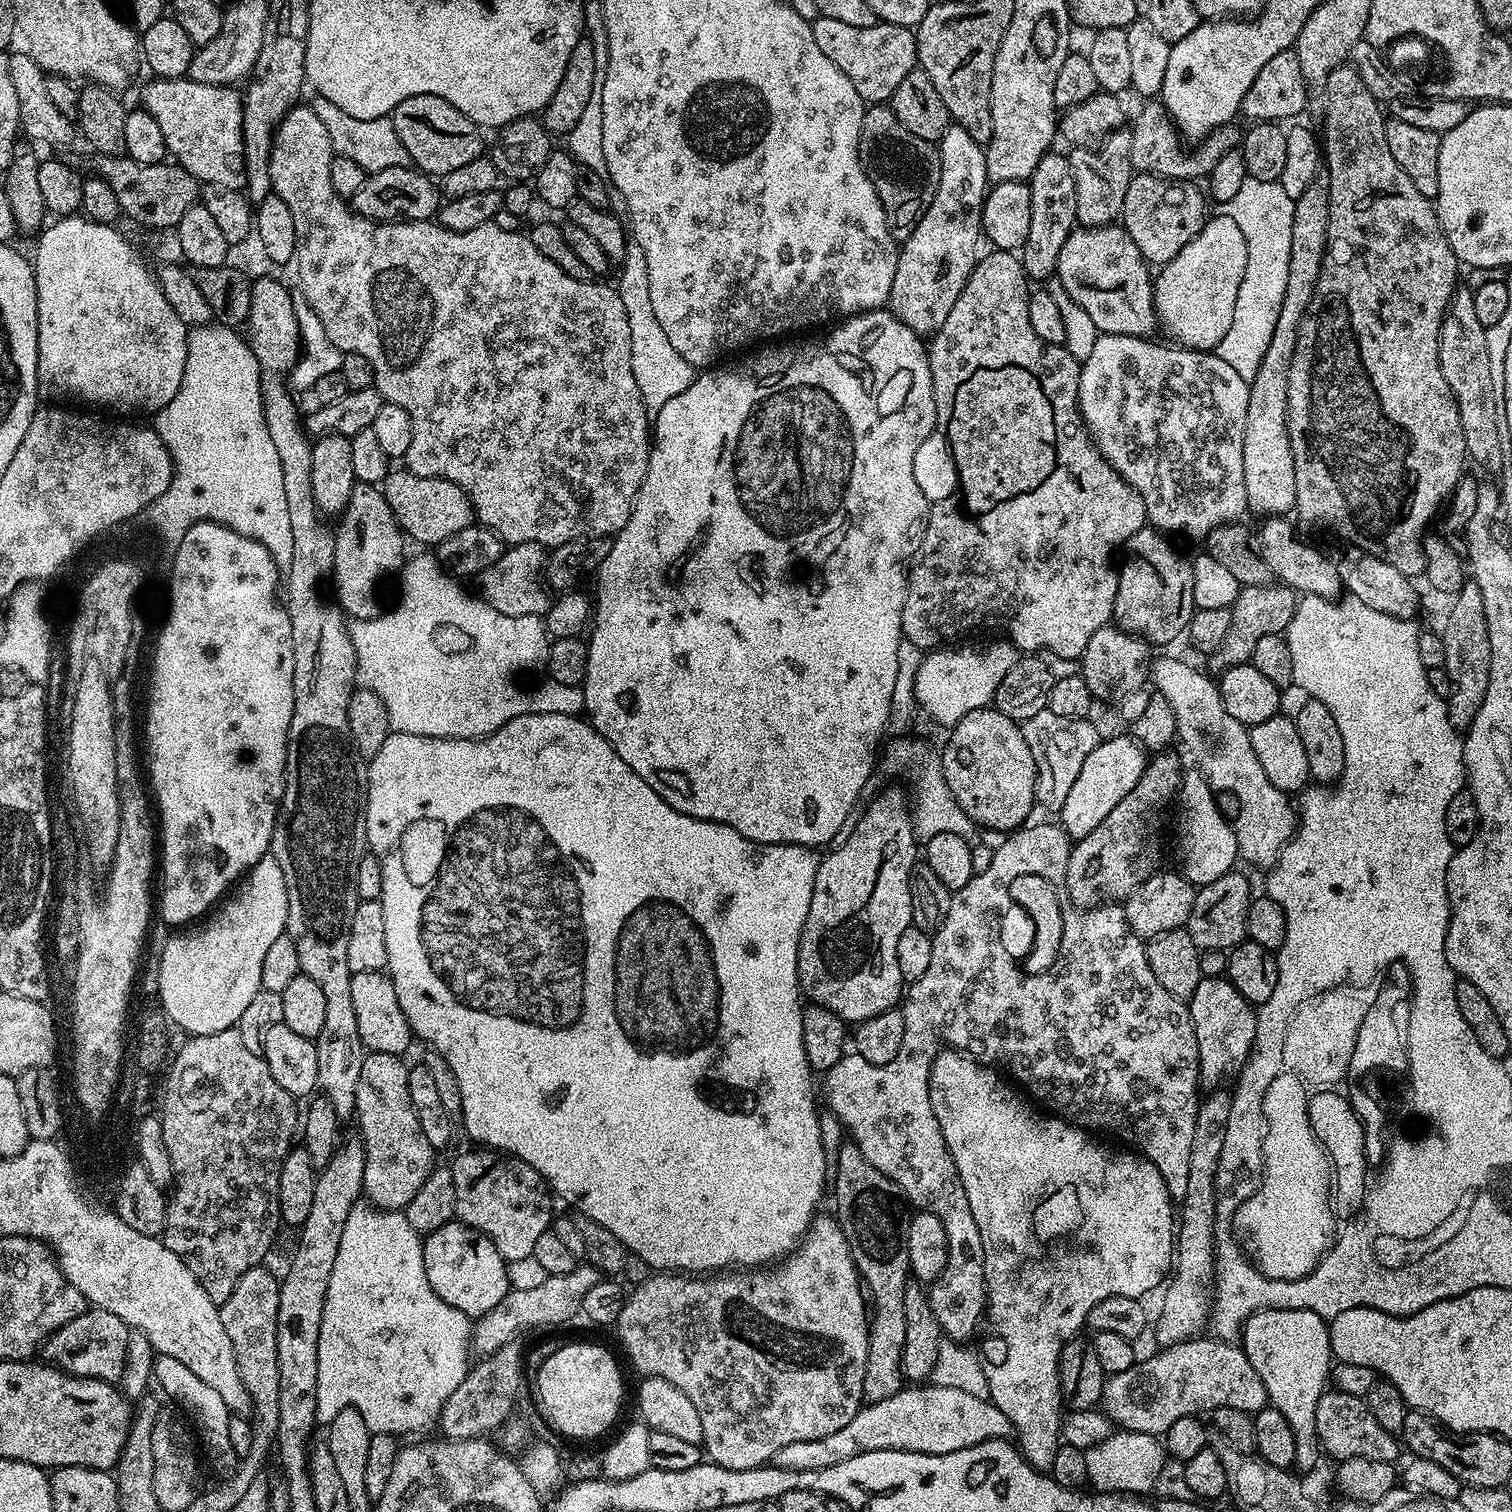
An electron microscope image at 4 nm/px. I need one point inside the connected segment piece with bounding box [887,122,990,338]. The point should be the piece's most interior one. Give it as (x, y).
(934, 264)

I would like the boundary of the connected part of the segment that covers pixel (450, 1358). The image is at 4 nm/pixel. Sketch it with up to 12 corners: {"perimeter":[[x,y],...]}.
{"perimeter":[[358,1202],[318,1334],[316,1418],[424,1432],[473,1321],[400,1210]]}

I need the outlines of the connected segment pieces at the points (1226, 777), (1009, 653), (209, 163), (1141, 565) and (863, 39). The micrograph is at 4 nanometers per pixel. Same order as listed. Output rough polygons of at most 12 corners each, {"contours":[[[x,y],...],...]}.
{"contours":[[[1151,661],[1179,743],[1216,795],[1239,859],[1271,869],[1298,827],[1217,681]],[[1007,638],[929,651],[910,685],[945,726],[995,701]],[[149,79],[143,111],[201,185],[244,187],[232,86]],[[1165,533],[1122,546],[1115,623],[1149,645],[1185,635],[1191,563]],[[817,15],[822,54],[869,105],[917,67],[916,34]]]}

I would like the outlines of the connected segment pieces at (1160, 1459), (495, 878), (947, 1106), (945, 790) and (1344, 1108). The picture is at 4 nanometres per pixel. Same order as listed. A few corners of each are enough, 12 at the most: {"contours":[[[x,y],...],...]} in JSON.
{"contours":[[[1113,1431],[1085,1451],[1097,1492],[1148,1494],[1164,1472],[1157,1437]],[[587,719],[391,731],[462,1127],[664,1274],[824,1196],[821,857]],[[942,1050],[928,1089],[982,1234],[987,1399],[1031,1468],[1060,1355],[1174,1264],[1158,1166]],[[911,735],[889,739],[882,768],[916,776],[912,829],[966,841],[977,825],[946,786],[940,756]],[[1338,1096],[1310,1102],[1312,1130],[1338,1168],[1338,1212],[1362,1202],[1368,1144]]]}

